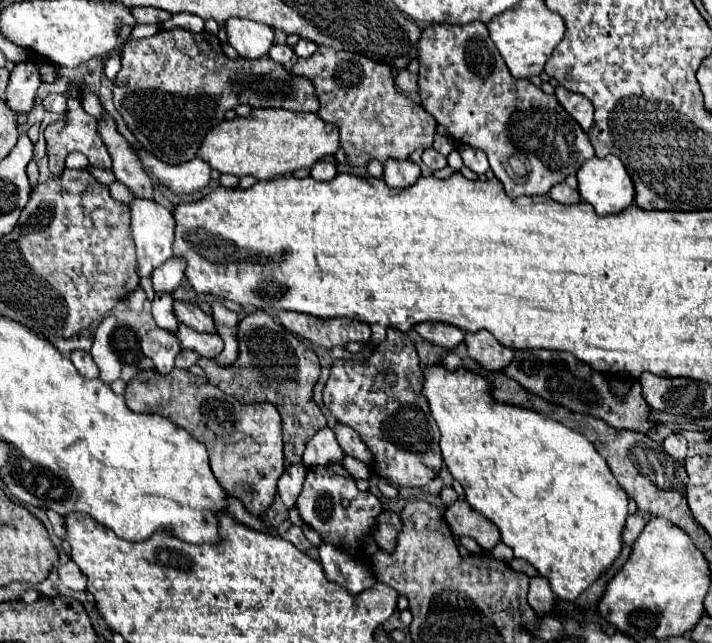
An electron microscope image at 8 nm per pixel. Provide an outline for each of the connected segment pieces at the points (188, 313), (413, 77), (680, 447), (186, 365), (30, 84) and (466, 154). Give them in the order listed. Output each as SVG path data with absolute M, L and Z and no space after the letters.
M175 302L175 314L179 318L179 322L183 322L185 326L197 330L197 332L215 332L215 324L213 318L207 316L201 308L185 304L185 302Z
M407 68L399 70L397 78L395 78L397 86L403 90L403 92L417 92L419 90L419 84L417 84L417 74L409 72Z
M669 434L663 442L663 448L669 456L673 456L679 462L683 462L687 456L687 440L681 434Z
M181 350L175 358L175 368L183 368L183 370L189 370L195 362L197 362L197 354L193 350Z
M33 58L15 66L7 86L7 104L15 112L29 112L35 104L37 88L43 84L41 80L41 64Z
M459 144L457 146L457 152L461 154L463 164L467 168L471 168L475 174L485 174L489 170L489 160L487 160L487 154L483 150L477 150L477 148Z

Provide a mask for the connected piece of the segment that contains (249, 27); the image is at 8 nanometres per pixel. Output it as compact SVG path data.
M231 18L231 22L225 24L227 30L227 42L237 50L241 58L257 60L269 52L273 46L275 30L265 24L257 24L253 20L241 20Z

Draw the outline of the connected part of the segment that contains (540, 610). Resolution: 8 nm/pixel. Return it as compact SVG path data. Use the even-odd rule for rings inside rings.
M543 576L531 578L531 584L529 584L529 604L531 604L531 608L539 616L545 616L545 614L549 614L553 610L555 594L553 594L547 578L543 578Z

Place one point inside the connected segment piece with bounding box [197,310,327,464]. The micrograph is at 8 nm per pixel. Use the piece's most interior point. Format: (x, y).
(273, 366)

